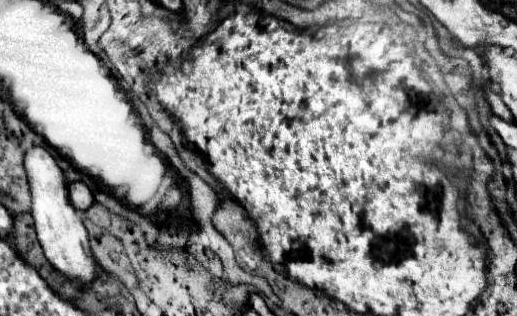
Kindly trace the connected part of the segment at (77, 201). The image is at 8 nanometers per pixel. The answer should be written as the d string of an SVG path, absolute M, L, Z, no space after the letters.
M80 180L78 182L70 182L68 190L70 190L70 198L74 202L74 208L78 208L78 210L88 210L88 206L94 202L90 188Z

